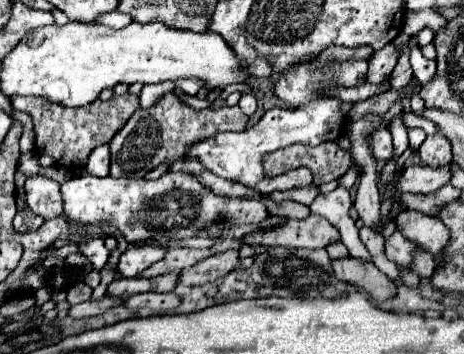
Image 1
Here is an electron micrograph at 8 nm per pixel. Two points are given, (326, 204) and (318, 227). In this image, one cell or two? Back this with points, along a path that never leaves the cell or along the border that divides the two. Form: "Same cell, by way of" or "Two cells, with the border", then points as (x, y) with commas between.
Two cells, with the border (311, 213), (323, 216), (332, 226), (335, 226), (340, 231), (341, 241)

